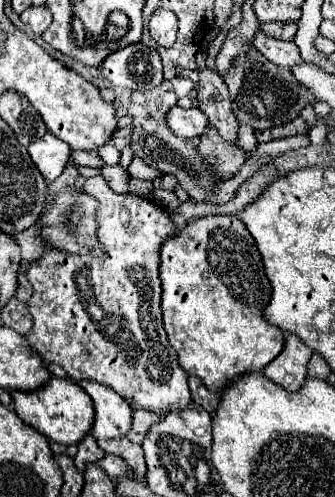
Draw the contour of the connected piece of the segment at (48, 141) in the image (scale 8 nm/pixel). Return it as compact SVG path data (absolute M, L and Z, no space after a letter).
M47 131L43 137L37 137L35 141L29 143L29 155L33 159L33 163L37 165L37 169L41 171L41 175L45 177L47 183L55 181L63 167L69 163L69 153L71 147L61 141L59 137L55 137L51 131Z

